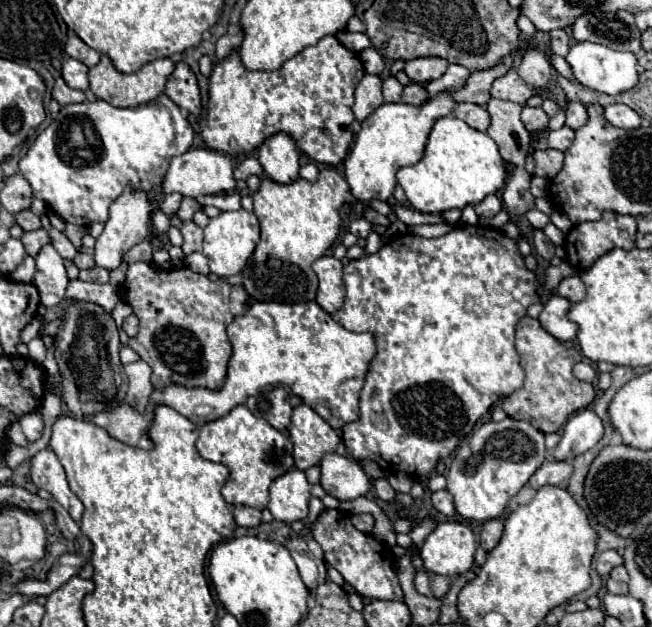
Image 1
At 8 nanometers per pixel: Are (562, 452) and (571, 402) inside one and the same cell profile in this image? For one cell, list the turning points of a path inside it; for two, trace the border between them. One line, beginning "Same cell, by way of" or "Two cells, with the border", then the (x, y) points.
Two cells, with the border (561, 432), (563, 426), (565, 426), (572, 415), (575, 415), (580, 409), (592, 407)

